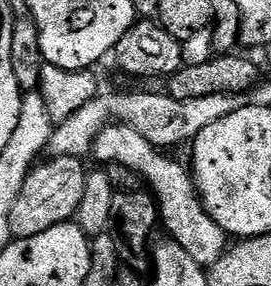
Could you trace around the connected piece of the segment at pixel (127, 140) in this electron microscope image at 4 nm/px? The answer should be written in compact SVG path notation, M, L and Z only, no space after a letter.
M110 124L99 132L91 151L91 158L97 161L97 164L112 164L122 166L131 171L132 174L138 174L142 183L151 191L154 198L157 199L157 212L160 225L165 226L168 237L195 264L202 268L208 268L223 256L227 249L227 235L219 224L205 210L201 203L201 194L197 191L197 183L193 181L193 176L188 165L176 162L173 158L168 158L164 149L153 146L135 126L126 126L124 124Z

